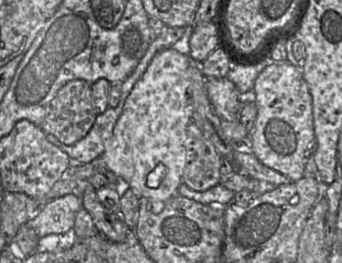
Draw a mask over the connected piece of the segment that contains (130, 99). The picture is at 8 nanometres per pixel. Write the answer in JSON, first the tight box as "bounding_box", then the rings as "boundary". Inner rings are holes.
{"bounding_box":[45,48,192,212],"boundary":[[[172,48],[157,53],[126,98],[122,113],[115,124],[112,136],[106,142],[103,154],[89,163],[69,166],[45,196],[45,203],[72,193],[81,181],[87,180],[99,171],[112,171],[119,180],[128,184],[139,199],[148,200],[151,211],[161,212],[165,202],[177,195],[182,183],[186,162],[187,127],[192,121],[192,61],[189,55]]]}

